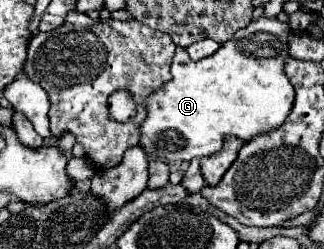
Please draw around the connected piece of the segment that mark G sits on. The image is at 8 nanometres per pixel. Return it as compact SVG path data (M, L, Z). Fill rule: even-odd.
M259 18L249 26L235 32L235 36L221 44L221 48L197 62L193 62L185 48L177 46L171 64L173 80L159 88L151 98L147 98L147 118L141 124L141 146L149 156L175 160L193 160L219 152L223 148L225 136L237 136L243 142L257 138L259 134L279 128L289 116L295 90L285 78L285 60L289 58L289 24L277 22L277 18Z

